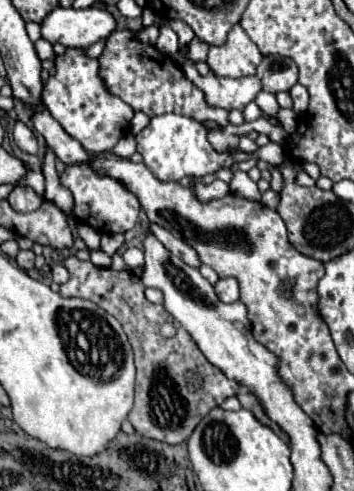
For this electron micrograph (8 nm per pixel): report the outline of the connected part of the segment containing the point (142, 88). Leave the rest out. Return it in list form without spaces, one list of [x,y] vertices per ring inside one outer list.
[[[114,30],[104,46],[102,56],[98,58],[100,62],[100,78],[104,80],[104,86],[110,94],[122,98],[126,104],[130,104],[134,108],[134,112],[144,112],[146,116],[154,118],[166,112],[176,112],[176,114],[184,114],[190,116],[198,122],[216,122],[218,128],[208,128],[208,142],[216,148],[216,150],[230,150],[230,146],[238,146],[238,140],[242,134],[250,134],[252,130],[266,134],[272,142],[278,142],[280,146],[286,146],[288,142],[288,132],[284,132],[284,128],[280,124],[270,124],[264,116],[254,120],[254,122],[246,122],[242,126],[234,126],[228,120],[228,112],[224,108],[218,106],[210,106],[204,98],[204,92],[192,84],[178,62],[174,62],[170,56],[162,54],[156,46],[146,44],[138,38],[142,30]]]

